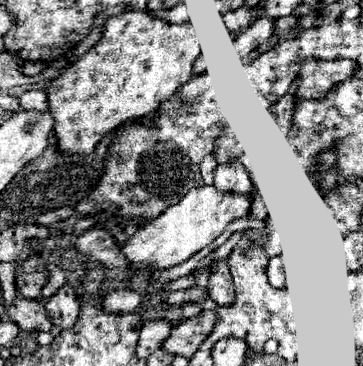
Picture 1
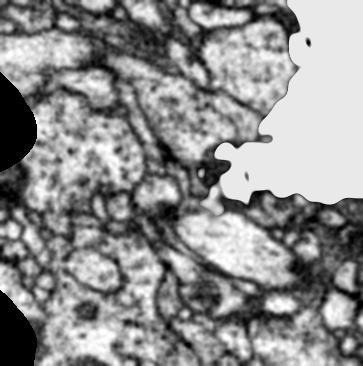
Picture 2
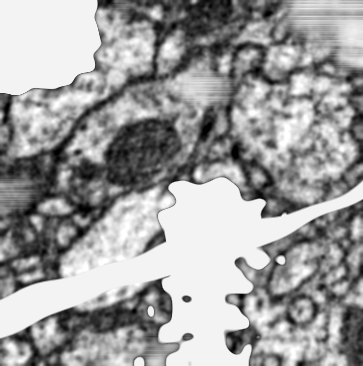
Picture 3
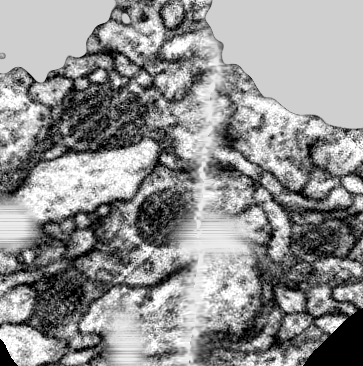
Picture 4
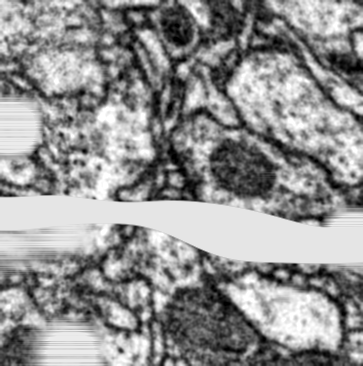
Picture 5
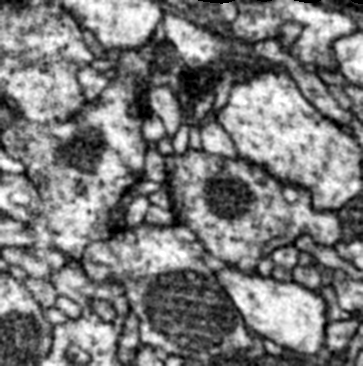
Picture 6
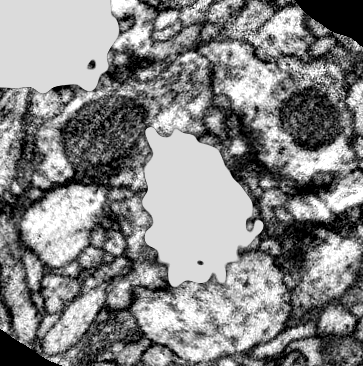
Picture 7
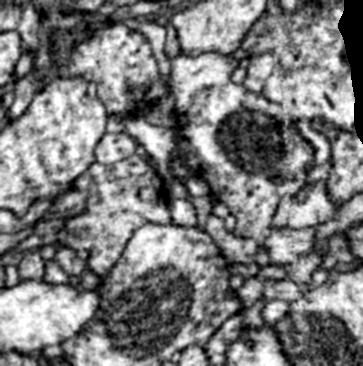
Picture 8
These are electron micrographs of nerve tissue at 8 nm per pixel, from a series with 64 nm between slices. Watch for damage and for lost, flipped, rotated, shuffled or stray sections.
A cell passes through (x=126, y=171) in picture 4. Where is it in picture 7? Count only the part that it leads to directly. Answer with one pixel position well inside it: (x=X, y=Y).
(x=56, y=230)

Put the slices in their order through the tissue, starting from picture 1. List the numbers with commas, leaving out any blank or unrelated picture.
1, 2, 3, 4, 5, 6, 7, 8

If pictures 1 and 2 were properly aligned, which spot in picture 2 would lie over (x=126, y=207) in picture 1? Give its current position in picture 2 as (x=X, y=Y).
(x=281, y=212)

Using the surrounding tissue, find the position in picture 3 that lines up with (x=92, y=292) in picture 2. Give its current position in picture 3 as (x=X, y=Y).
(x=296, y=290)

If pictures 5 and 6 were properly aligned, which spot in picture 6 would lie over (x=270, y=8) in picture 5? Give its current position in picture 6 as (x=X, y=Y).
(x=260, y=25)

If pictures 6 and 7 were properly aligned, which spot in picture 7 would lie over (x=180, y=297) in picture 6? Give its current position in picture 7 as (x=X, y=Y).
(x=119, y=135)

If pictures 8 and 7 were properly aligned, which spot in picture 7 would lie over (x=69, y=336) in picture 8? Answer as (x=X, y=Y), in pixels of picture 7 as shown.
(x=51, y=189)

